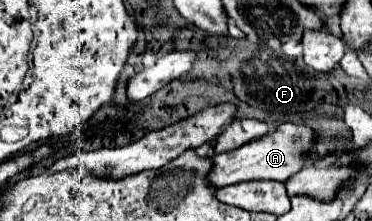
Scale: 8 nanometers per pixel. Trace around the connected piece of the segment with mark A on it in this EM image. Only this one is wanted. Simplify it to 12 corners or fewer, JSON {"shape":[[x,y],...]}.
{"shape":[[280,123],[214,155],[210,185],[286,181],[304,167],[316,131]]}

